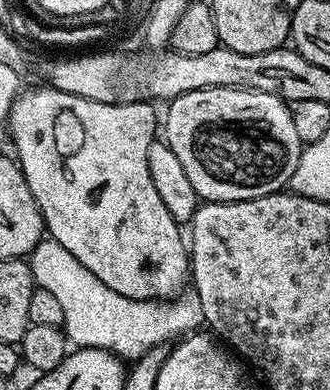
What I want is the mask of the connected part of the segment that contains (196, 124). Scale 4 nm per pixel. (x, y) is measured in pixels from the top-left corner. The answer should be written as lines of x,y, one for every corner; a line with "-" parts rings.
207,87
199,91
187,91
183,95
173,98
172,101
168,102
166,109
169,110
163,113
163,140
165,144
171,147
171,151
175,151
175,156
179,159
179,163
183,163
183,171
186,173
188,181
191,182
191,187
195,187
197,196
202,202
246,201
247,199
259,199
263,195
280,193
288,186
291,175
295,175
295,167
299,167
303,146
299,139
299,134
295,131
295,123
291,123
291,108
275,95
267,95
250,89

